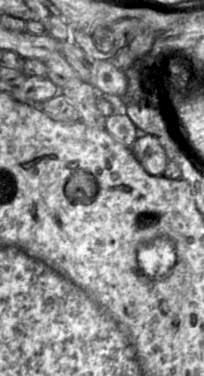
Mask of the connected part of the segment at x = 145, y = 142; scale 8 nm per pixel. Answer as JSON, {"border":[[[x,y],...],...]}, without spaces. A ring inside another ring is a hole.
{"border":[[[139,133],[130,149],[148,174],[163,176],[168,157],[166,150],[156,136]]]}

